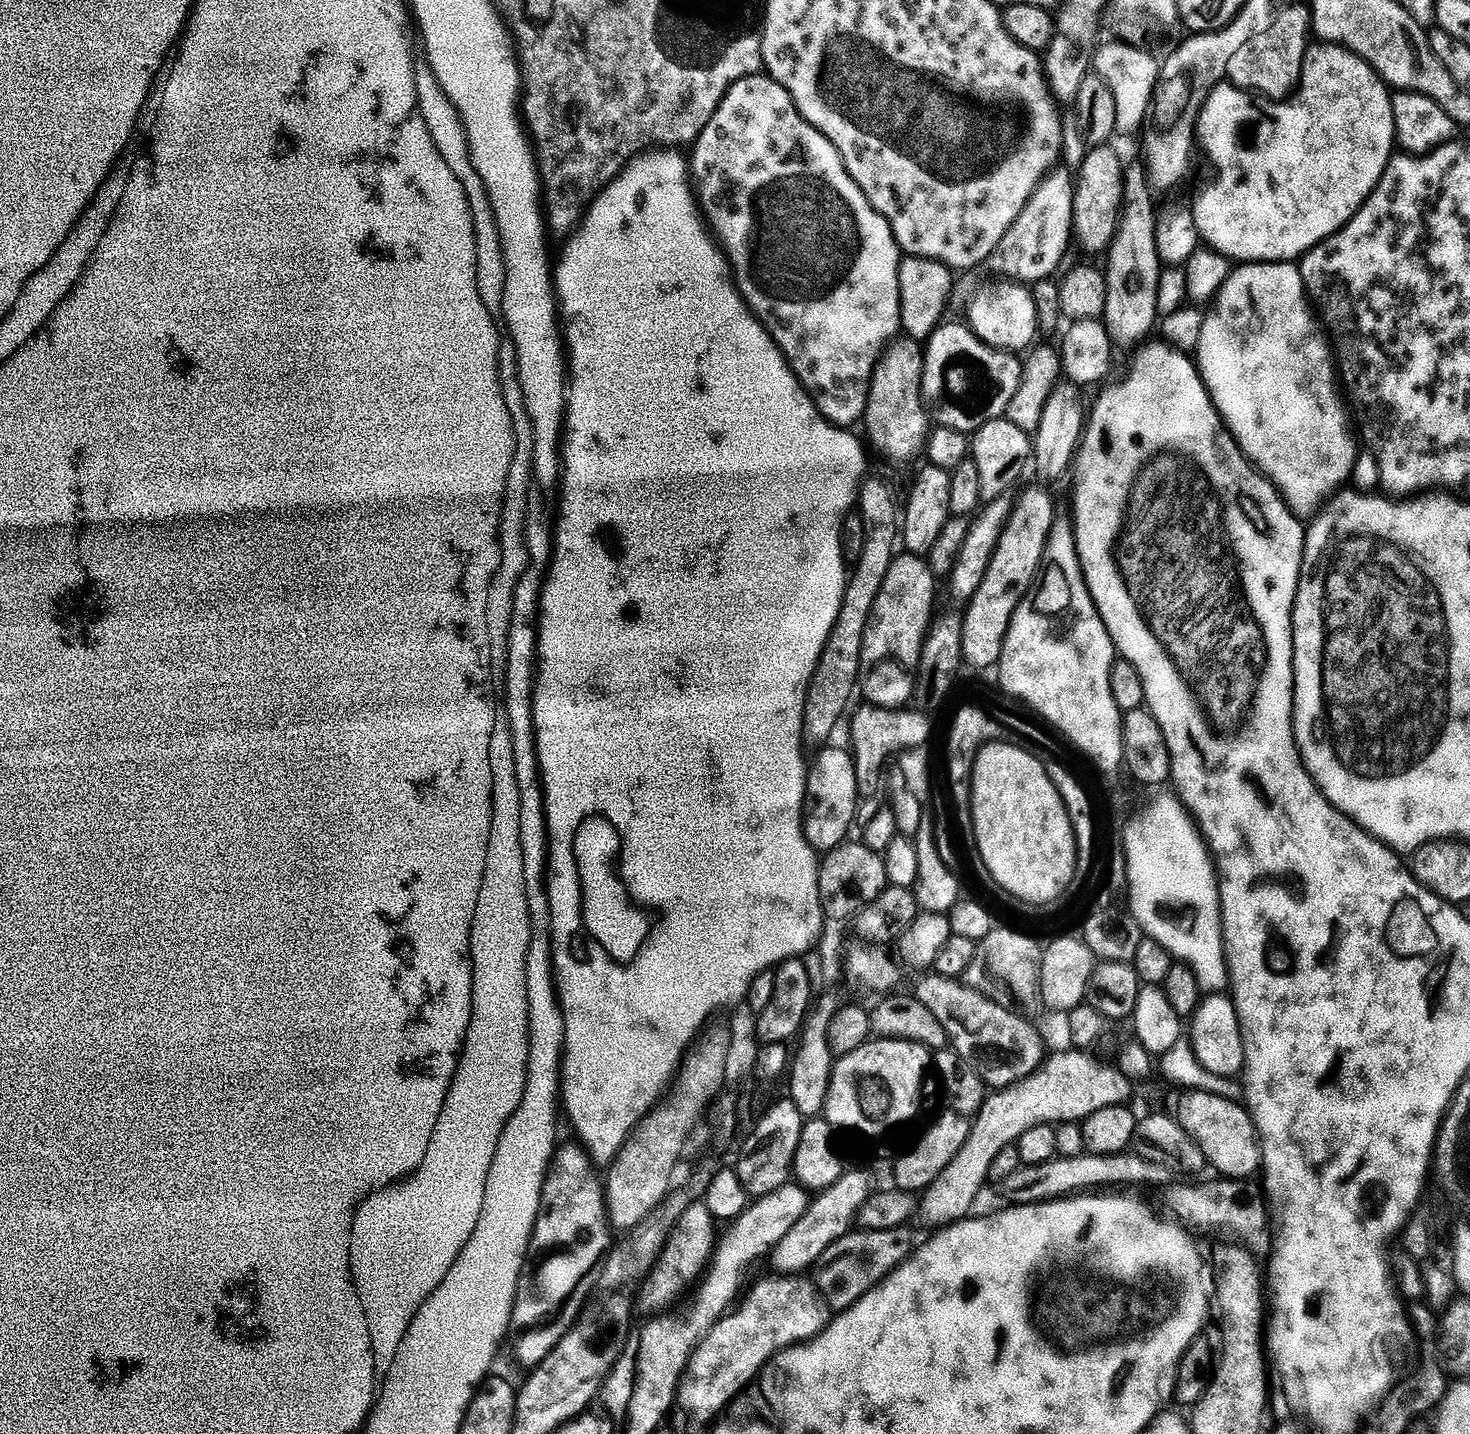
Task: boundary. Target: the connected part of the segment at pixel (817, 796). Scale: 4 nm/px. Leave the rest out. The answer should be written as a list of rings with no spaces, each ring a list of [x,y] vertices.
[[[825,747],[821,751],[825,752],[817,758],[816,765],[813,768],[811,765],[806,776],[807,783],[810,785],[810,799],[807,801],[806,811],[802,817],[804,821],[804,837],[808,839],[808,844],[817,854],[833,852],[837,846],[849,839],[848,831],[854,828],[857,823],[857,809],[862,800],[859,794],[853,753],[847,747],[845,747],[846,749],[832,747]]]

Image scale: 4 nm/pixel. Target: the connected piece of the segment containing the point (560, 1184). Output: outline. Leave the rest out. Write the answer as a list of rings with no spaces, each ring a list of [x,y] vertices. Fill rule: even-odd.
[[[579,1143],[557,1147],[548,1178],[544,1182],[544,1193],[540,1199],[540,1213],[532,1231],[532,1244],[528,1248],[529,1257],[536,1260],[548,1248],[572,1242],[578,1236],[578,1264],[582,1270],[595,1269],[605,1259],[609,1251],[608,1239],[614,1235],[610,1227],[610,1215],[606,1188],[599,1176],[597,1165],[591,1155]]]

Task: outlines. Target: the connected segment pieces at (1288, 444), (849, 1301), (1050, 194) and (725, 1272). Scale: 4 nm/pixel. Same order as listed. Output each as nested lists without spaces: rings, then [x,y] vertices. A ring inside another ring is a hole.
[[[1248,262],[1237,268],[1240,269],[1237,272],[1235,269],[1225,283],[1221,285],[1219,292],[1216,293],[1214,303],[1211,305],[1211,308],[1213,307],[1212,313],[1208,312],[1204,317],[1200,343],[1194,349],[1194,360],[1199,367],[1204,385],[1208,387],[1208,392],[1212,395],[1212,403],[1215,404],[1217,412],[1220,413],[1223,427],[1227,431],[1228,428],[1232,431],[1229,432],[1231,439],[1235,440],[1236,445],[1243,450],[1249,461],[1267,479],[1271,480],[1273,487],[1280,493],[1292,512],[1297,517],[1305,518],[1304,516],[1310,515],[1316,507],[1319,509],[1337,489],[1349,483],[1348,475],[1352,463],[1352,451],[1358,446],[1350,427],[1350,416],[1346,411],[1345,401],[1338,391],[1338,372],[1334,367],[1334,352],[1318,323],[1317,317],[1314,315],[1313,309],[1310,307],[1310,301],[1304,290],[1304,279],[1295,263]]]
[[[907,1227],[877,1232],[852,1230],[838,1242],[831,1244],[821,1254],[814,1268],[816,1291],[824,1304],[829,1309],[836,1308],[835,1310],[849,1308],[883,1282],[914,1251],[912,1236],[908,1231]]]
[[[1063,166],[1057,167],[1051,174],[1045,176],[1036,187],[1036,193],[1033,194],[1027,208],[1022,210],[1014,226],[1006,230],[1002,242],[998,242],[998,246],[990,254],[986,268],[989,268],[996,278],[1019,282],[1025,286],[1055,277],[1061,271],[1060,263],[1068,252],[1068,239],[1072,240],[1074,236],[1073,195],[1073,173],[1068,173]]]
[[[799,1183],[783,1184],[778,1190],[753,1199],[748,1209],[729,1227],[732,1229],[725,1236],[723,1233],[716,1250],[716,1258],[712,1263],[712,1270],[702,1285],[699,1293],[701,1296],[696,1304],[696,1314],[702,1319],[703,1329],[711,1328],[733,1307],[737,1299],[736,1291],[740,1288],[740,1279],[743,1278],[748,1264],[762,1259],[764,1255],[765,1259],[776,1249],[782,1242],[782,1238],[786,1238],[786,1234],[794,1230],[802,1214],[806,1214],[809,1203],[809,1193]],[[732,1299],[734,1299],[733,1304]]]

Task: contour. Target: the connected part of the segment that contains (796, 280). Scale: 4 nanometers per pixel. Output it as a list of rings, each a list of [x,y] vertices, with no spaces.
[[[767,74],[746,76],[737,80],[724,93],[716,113],[701,127],[691,149],[696,159],[694,176],[700,179],[698,184],[698,200],[706,213],[711,229],[718,237],[719,243],[726,249],[730,263],[741,277],[738,287],[745,298],[765,296],[768,299],[768,312],[784,328],[771,329],[772,339],[788,360],[792,373],[800,379],[801,384],[811,393],[811,398],[826,419],[837,426],[859,425],[864,418],[864,411],[868,408],[868,391],[872,385],[872,376],[876,373],[876,366],[880,363],[886,349],[897,339],[900,327],[900,261],[902,253],[896,243],[892,228],[888,220],[882,218],[870,206],[866,194],[850,178],[838,150],[822,133],[817,130],[796,108],[792,95],[776,80]]]

